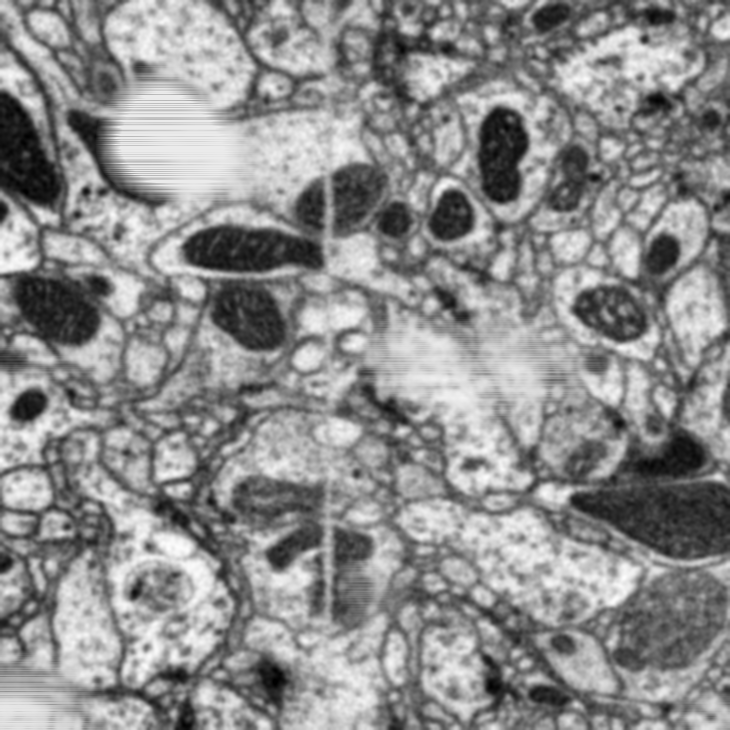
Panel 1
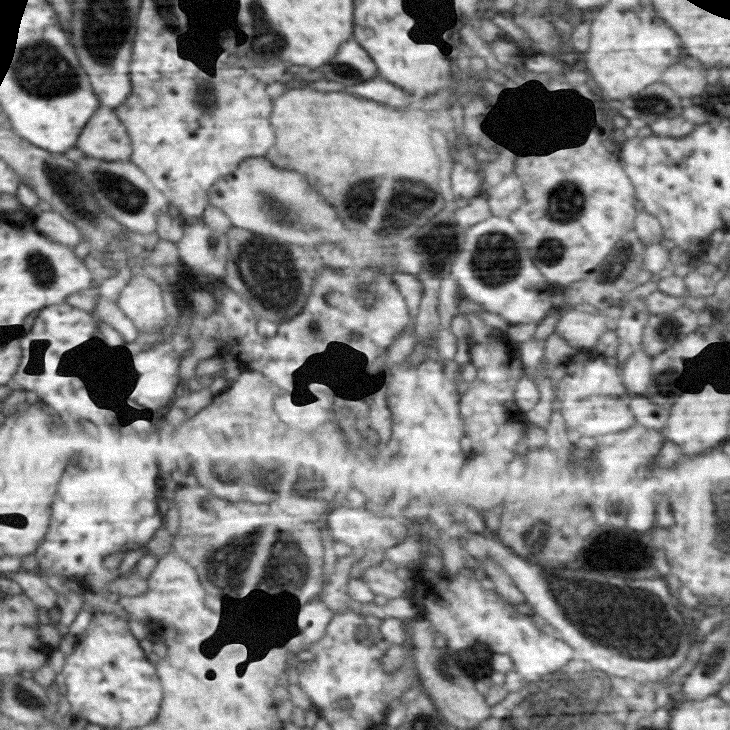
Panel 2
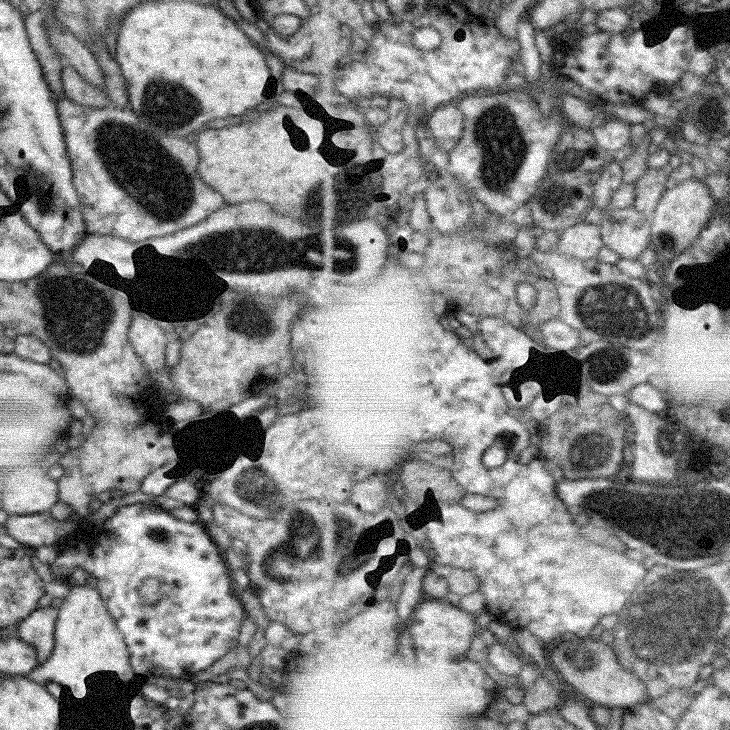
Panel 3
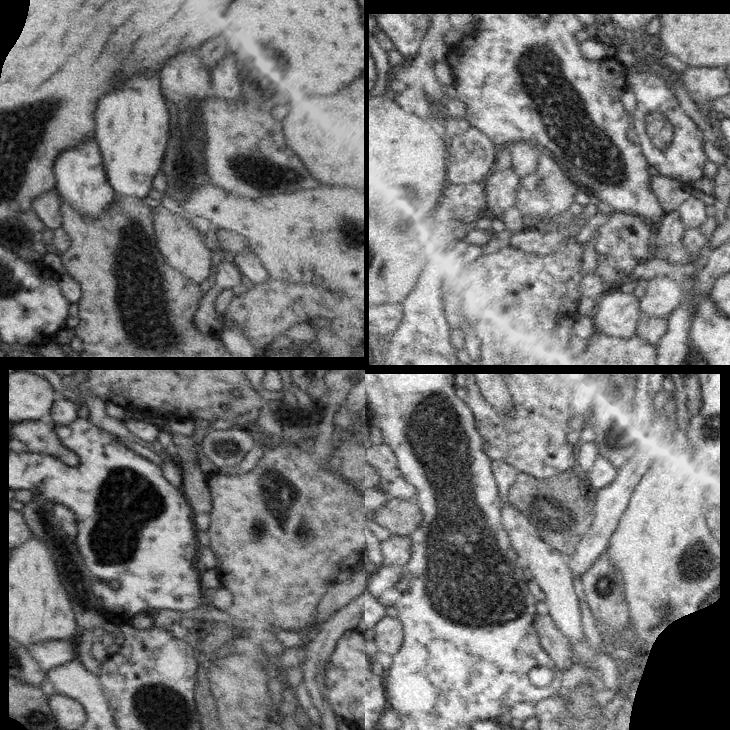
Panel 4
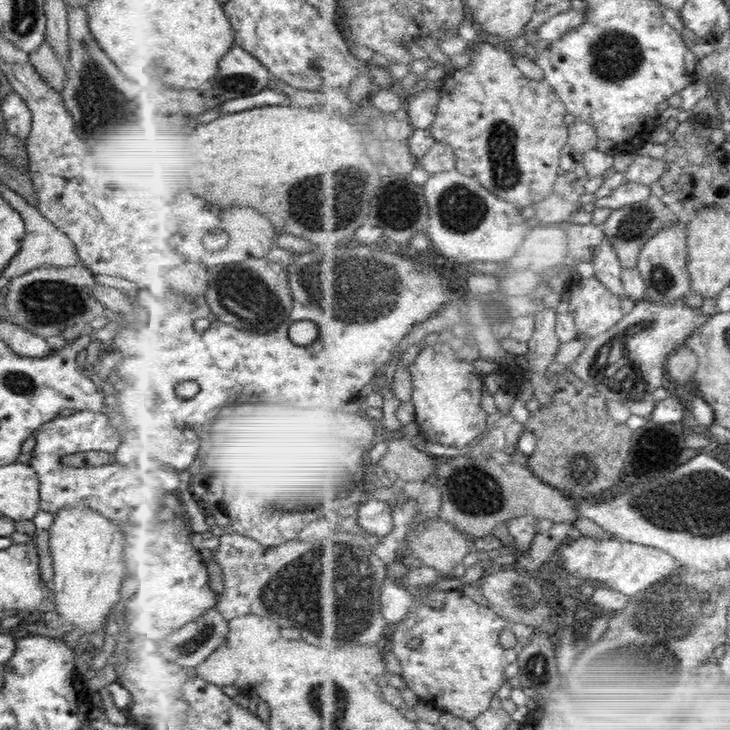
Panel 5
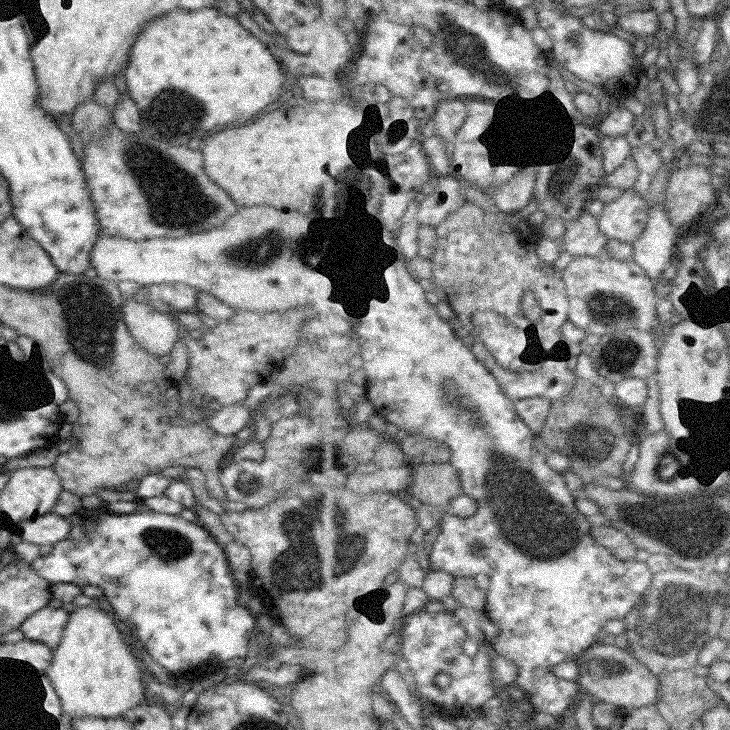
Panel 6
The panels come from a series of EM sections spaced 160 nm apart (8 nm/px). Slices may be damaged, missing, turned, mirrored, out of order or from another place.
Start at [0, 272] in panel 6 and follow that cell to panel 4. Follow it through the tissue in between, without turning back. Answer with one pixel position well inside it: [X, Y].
[79, 179]

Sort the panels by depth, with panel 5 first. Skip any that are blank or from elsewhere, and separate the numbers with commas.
5, 2, 1, 3, 6, 4

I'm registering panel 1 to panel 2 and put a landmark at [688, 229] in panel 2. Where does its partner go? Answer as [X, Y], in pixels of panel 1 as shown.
[626, 123]

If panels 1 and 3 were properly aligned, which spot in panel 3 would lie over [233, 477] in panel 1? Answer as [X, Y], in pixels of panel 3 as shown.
[233, 477]

